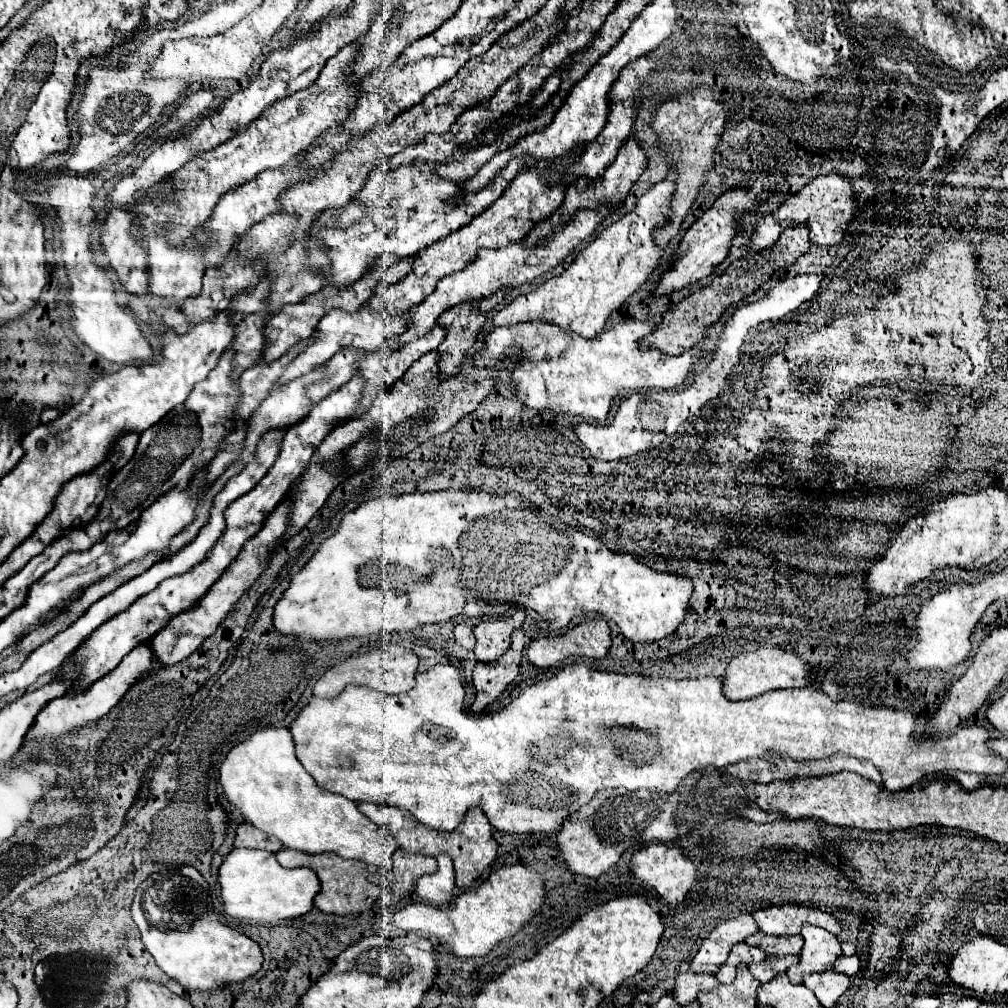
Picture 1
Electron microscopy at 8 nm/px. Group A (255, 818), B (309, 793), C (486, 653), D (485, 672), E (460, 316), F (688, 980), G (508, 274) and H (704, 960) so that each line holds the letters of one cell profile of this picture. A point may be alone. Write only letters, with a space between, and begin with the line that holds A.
A B
C
D
E
F
G
H

